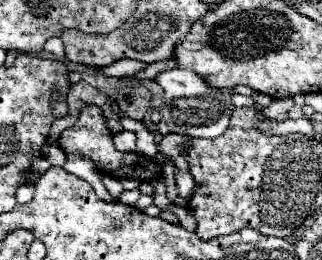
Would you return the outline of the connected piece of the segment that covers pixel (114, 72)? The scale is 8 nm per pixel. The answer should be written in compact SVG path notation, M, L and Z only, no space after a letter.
M120 60L120 62L114 62L112 66L106 66L104 74L106 74L106 76L122 78L122 76L134 76L134 74L138 74L140 70L146 70L146 64L144 64L144 62L136 62L136 60Z

